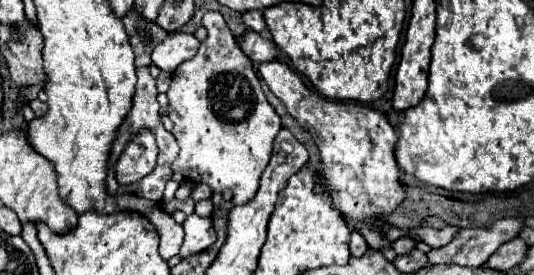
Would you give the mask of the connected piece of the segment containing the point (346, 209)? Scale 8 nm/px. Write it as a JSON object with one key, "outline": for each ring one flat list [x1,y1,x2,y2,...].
{"outline":[[263,62,259,64,259,74,271,92,285,104,287,112,315,138,325,166,317,190,329,192,333,206,347,218,349,228,357,228,365,236,369,248,379,250,391,246,391,242,383,238,383,230,371,224,381,214,393,212,405,198,399,182,399,168,393,158,393,142,397,142,397,134,387,118,375,108,357,102,337,102,315,94,285,62]]}

